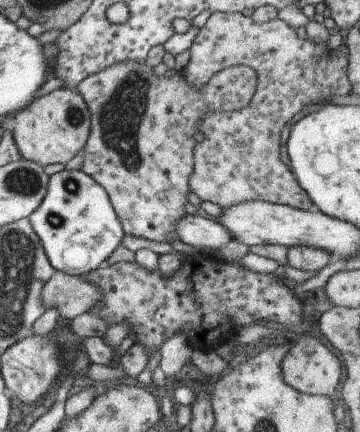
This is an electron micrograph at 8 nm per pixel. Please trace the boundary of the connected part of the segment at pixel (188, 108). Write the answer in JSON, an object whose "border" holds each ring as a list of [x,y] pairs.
{"border":[[[124,62],[123,64],[116,64],[109,68],[100,70],[95,74],[85,77],[77,85],[76,91],[82,96],[86,104],[89,115],[90,131],[83,145],[82,150],[82,165],[81,170],[89,175],[104,191],[106,191],[112,209],[115,209],[115,214],[119,217],[119,222],[124,234],[143,237],[150,241],[159,241],[170,244],[179,245],[177,236],[173,231],[173,225],[176,220],[179,220],[186,212],[184,211],[184,203],[186,201],[186,193],[190,192],[188,187],[188,178],[191,175],[193,166],[193,145],[192,135],[196,132],[194,126],[196,121],[200,119],[206,111],[234,111],[242,109],[249,104],[250,98],[255,90],[255,73],[253,69],[246,66],[232,66],[231,68],[222,70],[216,75],[213,75],[201,88],[195,90],[187,85],[184,77],[180,72],[171,75],[171,77],[158,76],[152,74],[152,68],[149,68],[144,62]]]}

